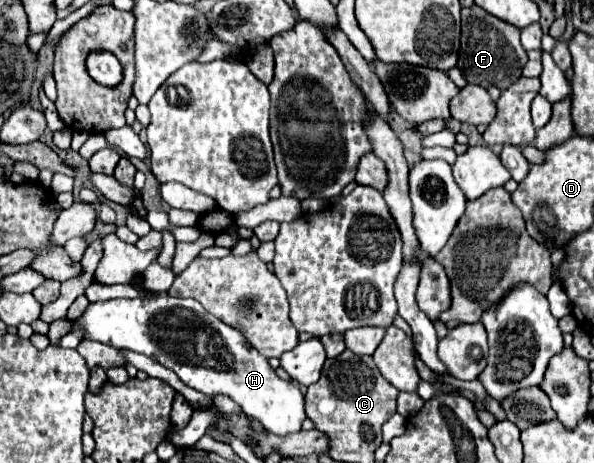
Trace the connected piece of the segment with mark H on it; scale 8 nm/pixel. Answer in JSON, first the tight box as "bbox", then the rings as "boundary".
{"bbox":[73,293,307,435],"boundary":[[[165,293],[149,299],[111,299],[91,303],[87,311],[73,321],[73,325],[77,323],[85,329],[85,339],[143,353],[173,369],[185,385],[209,397],[231,397],[245,411],[245,415],[255,417],[275,435],[301,431],[301,423],[307,415],[299,387],[291,381],[279,379],[267,357],[253,349],[241,331],[209,315],[199,301],[177,299]]]}

